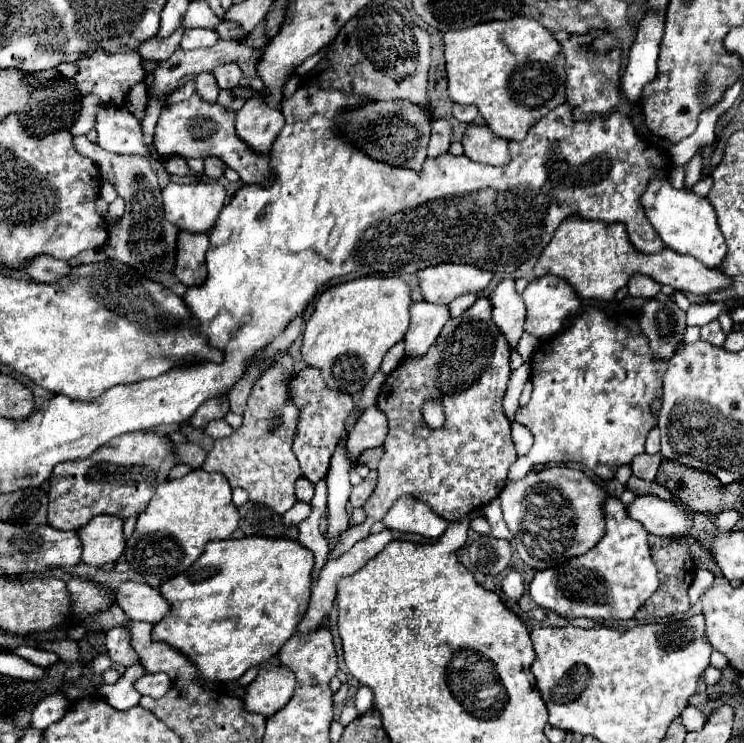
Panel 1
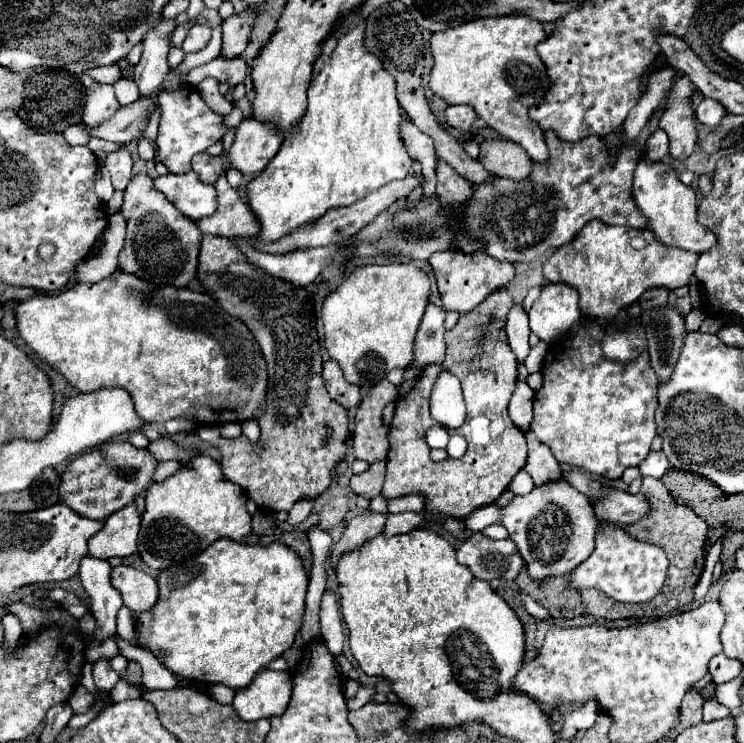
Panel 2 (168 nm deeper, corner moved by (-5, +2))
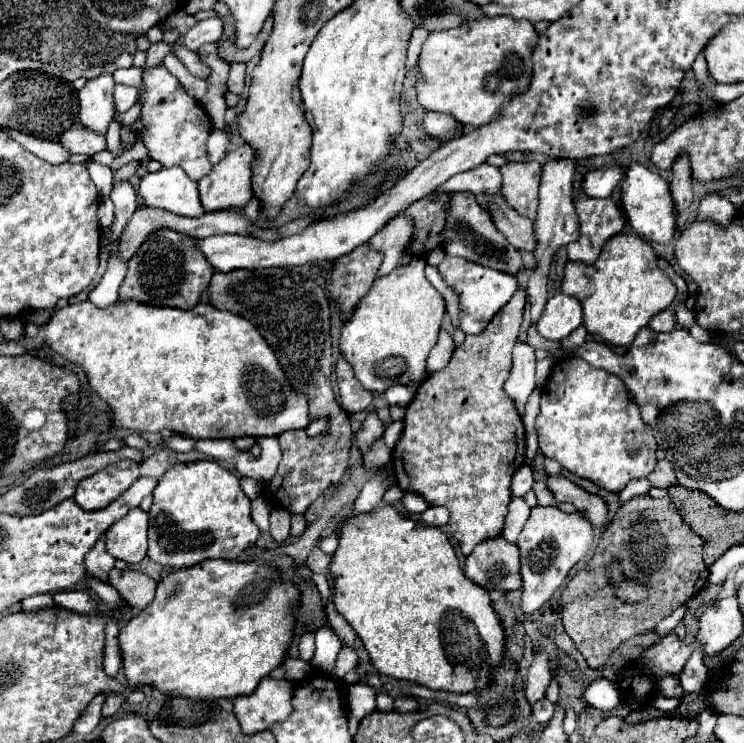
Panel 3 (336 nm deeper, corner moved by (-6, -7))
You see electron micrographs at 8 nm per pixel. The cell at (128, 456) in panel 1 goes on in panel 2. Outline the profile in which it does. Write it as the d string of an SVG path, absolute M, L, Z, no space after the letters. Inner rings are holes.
M129 441L105 443L99 449L81 453L65 467L59 485L59 503L65 503L81 517L103 521L133 503L135 497L153 485L155 467L157 459L149 453L149 449L137 449Z

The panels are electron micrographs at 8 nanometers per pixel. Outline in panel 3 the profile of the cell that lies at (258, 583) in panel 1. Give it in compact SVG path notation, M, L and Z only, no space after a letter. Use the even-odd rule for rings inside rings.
M204 560L198 562L190 568L178 568L166 574L156 588L156 596L152 600L152 606L144 608L136 616L132 616L128 622L124 622L118 630L118 642L120 642L120 652L122 652L122 670L126 674L126 680L132 686L154 686L162 692L178 692L178 696L188 698L188 700L218 700L218 698L234 698L234 696L246 696L252 694L254 688L262 678L266 678L286 656L288 644L292 640L292 628L294 628L294 618L292 618L292 608L298 604L300 594L292 586L292 582L282 582L280 576L262 562L236 562L236 560Z

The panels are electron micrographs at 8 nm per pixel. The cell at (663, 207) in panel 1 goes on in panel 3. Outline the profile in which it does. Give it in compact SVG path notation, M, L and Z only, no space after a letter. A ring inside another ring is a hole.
M632 162L624 172L620 188L622 188L620 202L622 202L624 214L626 214L632 230L646 240L654 240L660 244L670 242L674 236L674 230L676 230L676 210L674 210L674 202L670 198L668 182L660 174L648 170L646 166Z

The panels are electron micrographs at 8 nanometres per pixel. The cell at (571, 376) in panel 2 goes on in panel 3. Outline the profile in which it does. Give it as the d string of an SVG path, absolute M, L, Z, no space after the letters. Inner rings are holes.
M568 358L554 366L548 384L542 390L540 414L536 418L540 452L552 456L562 464L562 468L572 474L586 478L608 492L620 492L626 482L634 478L646 478L656 466L656 440L652 428L642 422L640 408L628 398L624 384L614 374L594 368L580 358Z

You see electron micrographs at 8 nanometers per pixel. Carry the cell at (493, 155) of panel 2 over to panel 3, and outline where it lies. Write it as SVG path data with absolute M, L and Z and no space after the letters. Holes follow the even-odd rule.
M510 162L500 168L504 186L502 196L520 214L536 220L538 210L538 186L542 166L538 162Z

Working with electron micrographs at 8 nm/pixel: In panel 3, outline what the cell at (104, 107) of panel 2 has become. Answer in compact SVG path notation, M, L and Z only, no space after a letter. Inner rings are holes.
M102 74L94 80L88 80L86 86L78 90L78 100L80 100L78 118L94 132L104 134L114 118L112 90L114 90L112 74Z

